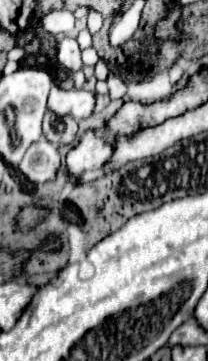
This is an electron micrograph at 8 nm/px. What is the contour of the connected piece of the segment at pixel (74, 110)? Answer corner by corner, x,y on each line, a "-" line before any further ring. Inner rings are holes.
52,87
50,89
50,95
48,95
48,109
56,115
70,115
74,117
76,121
78,119
84,119
84,117
90,117
92,109
94,109
94,93
88,93
84,89
70,89
70,91
64,91
60,87

